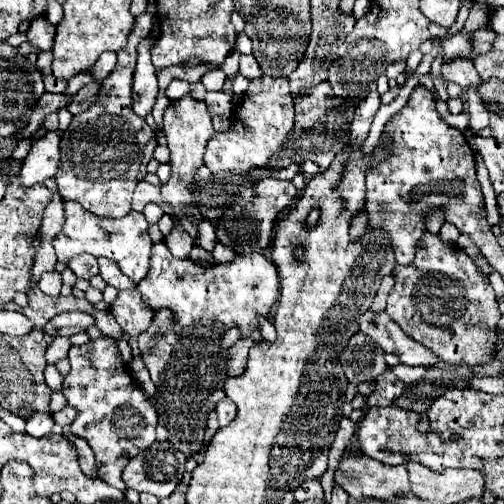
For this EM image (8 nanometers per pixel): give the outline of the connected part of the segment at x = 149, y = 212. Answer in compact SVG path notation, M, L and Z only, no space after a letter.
M148 204L148 206L144 208L144 212L142 212L142 214L144 214L144 218L146 218L146 222L148 222L148 224L156 224L156 222L162 218L162 214L164 214L164 212L162 212L162 208L160 208L160 206L156 206L156 204Z

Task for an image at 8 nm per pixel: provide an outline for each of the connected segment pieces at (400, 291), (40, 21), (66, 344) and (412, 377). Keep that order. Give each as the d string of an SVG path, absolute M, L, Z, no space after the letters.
M424 232L422 248L416 250L416 258L408 266L396 264L392 270L394 288L388 294L386 314L410 336L428 346L440 360L460 366L460 364L484 364L492 360L496 350L496 324L500 320L500 310L496 294L488 278L476 268L474 260L456 244L446 244L436 234Z
M46 14L36 16L30 20L30 28L26 32L28 42L36 44L40 50L52 50L52 42L54 42L54 24L48 22Z
M56 336L54 342L52 342L52 344L48 346L48 350L46 350L46 360L48 360L48 364L56 364L60 358L66 358L70 348L72 348L70 338L60 338L60 336Z
M396 364L392 368L392 372L404 382L404 384L412 384L412 382L418 382L424 374L426 374L426 368L422 366L404 366L404 364Z

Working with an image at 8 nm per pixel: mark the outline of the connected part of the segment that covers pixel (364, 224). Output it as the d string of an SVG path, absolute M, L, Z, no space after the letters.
M360 210L360 214L356 214L352 218L352 228L350 228L350 240L352 242L356 242L358 238L362 238L362 234L368 232L368 228L370 228L368 222L370 222L370 216L366 210Z

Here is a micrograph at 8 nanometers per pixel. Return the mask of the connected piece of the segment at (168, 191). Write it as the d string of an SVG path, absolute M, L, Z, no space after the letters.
M184 94L182 98L168 104L164 112L164 134L170 148L170 162L172 162L172 178L168 184L162 186L162 196L168 200L174 208L180 208L184 202L192 202L192 194L188 190L190 180L194 180L194 170L204 164L204 146L208 144L208 138L212 138L214 126L212 116L202 100L192 98L190 94Z

